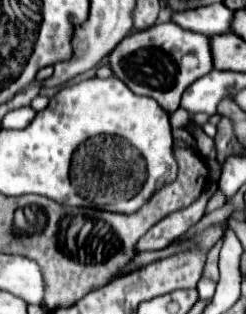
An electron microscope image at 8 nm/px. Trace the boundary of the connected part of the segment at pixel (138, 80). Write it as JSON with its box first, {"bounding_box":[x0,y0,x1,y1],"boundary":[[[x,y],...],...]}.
{"bounding_box":[109,23,211,113],"boundary":[[[157,23],[149,29],[125,37],[113,53],[109,53],[109,67],[133,93],[153,97],[165,111],[173,113],[179,107],[183,91],[199,77],[211,71],[209,37],[169,23]]]}

